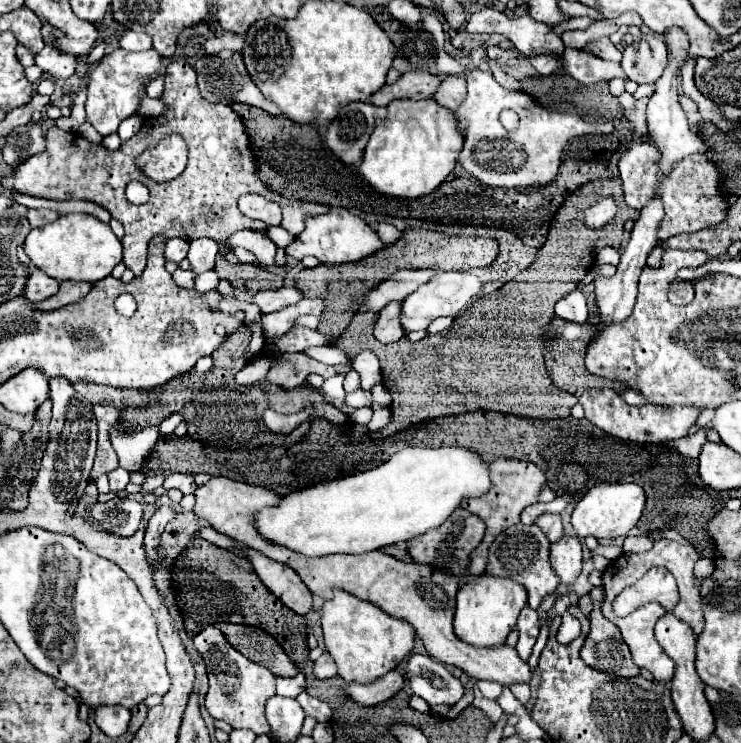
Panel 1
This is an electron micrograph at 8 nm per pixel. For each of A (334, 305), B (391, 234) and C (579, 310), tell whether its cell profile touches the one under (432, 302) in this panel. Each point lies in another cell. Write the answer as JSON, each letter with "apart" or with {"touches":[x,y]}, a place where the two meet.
{"A":{"touches":[452,270]},"B":"apart","C":"apart"}

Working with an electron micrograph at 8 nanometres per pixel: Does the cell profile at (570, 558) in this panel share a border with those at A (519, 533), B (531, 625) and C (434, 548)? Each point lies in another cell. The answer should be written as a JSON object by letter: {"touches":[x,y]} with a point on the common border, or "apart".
{"A":{"touches":[551,565]},"B":"apart","C":"apart"}

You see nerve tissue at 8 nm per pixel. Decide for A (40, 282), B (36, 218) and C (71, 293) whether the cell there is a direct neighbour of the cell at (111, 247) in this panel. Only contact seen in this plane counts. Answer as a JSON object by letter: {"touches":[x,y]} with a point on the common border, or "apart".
{"A":{"touches":[49,275]},"B":{"touches":[46,223]},"C":{"touches":[77,281]}}

